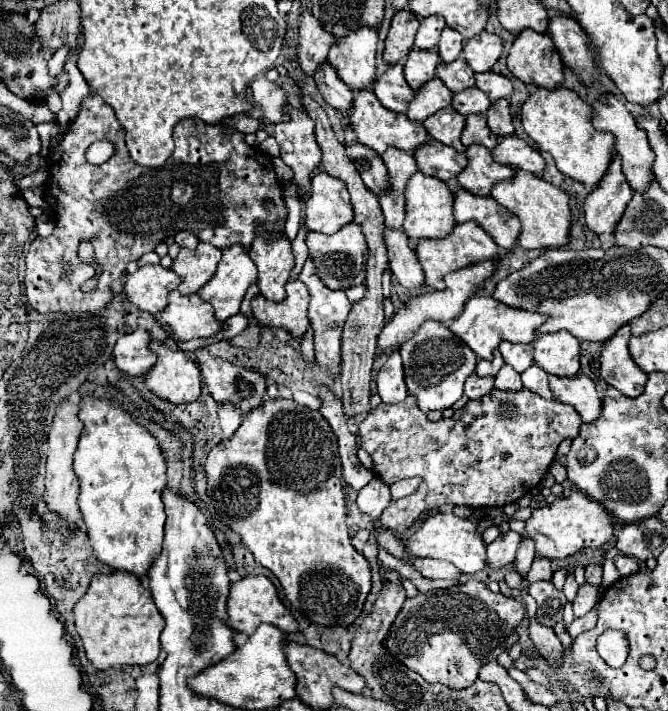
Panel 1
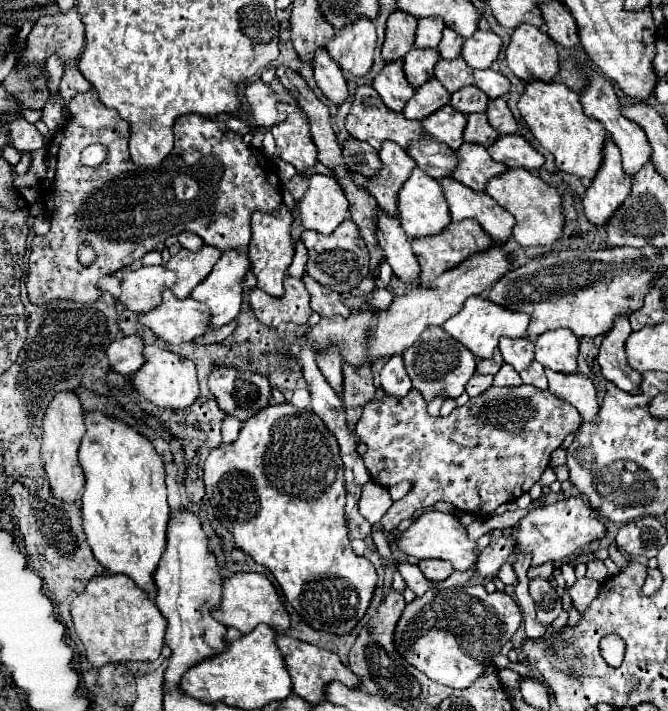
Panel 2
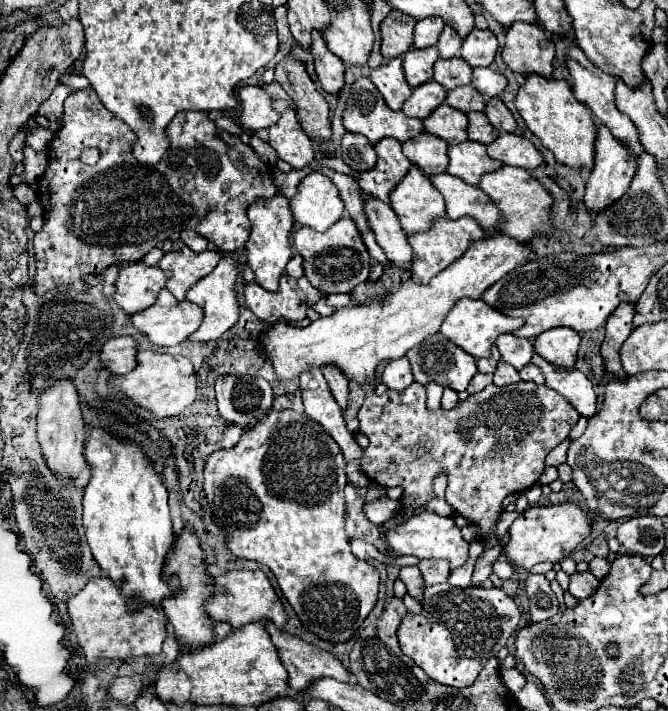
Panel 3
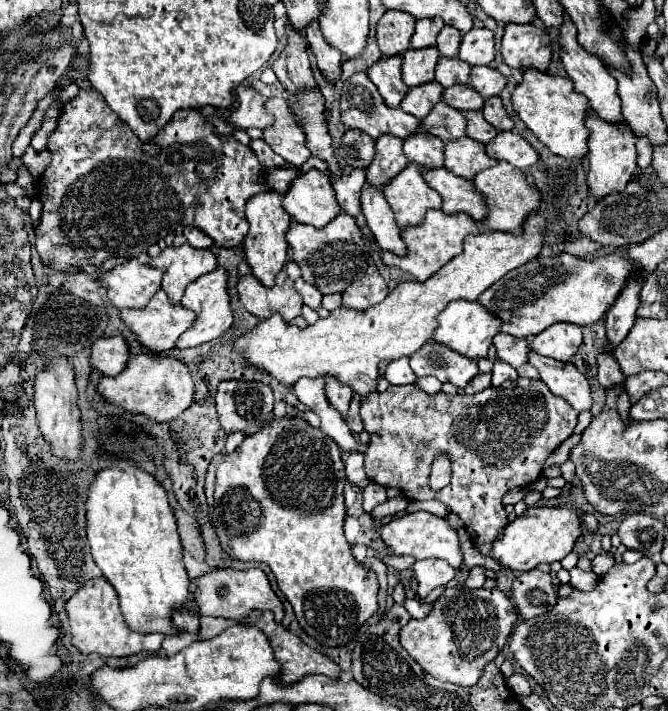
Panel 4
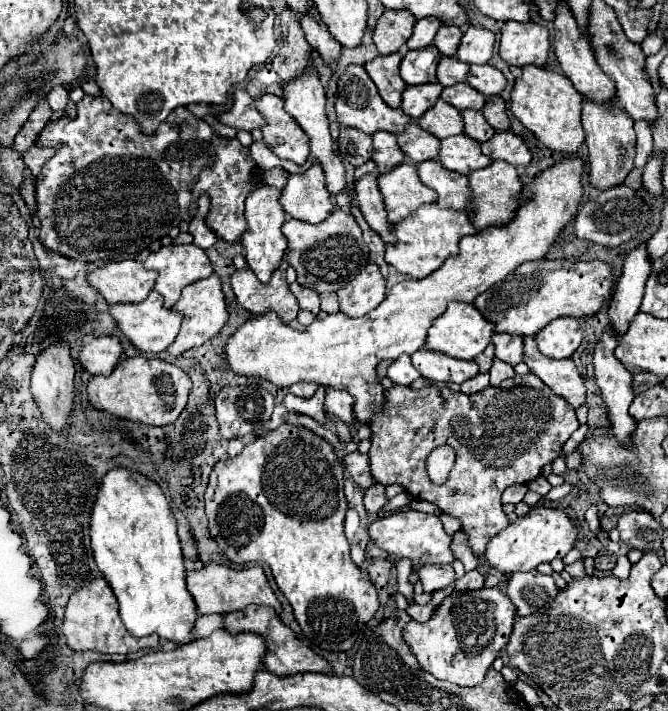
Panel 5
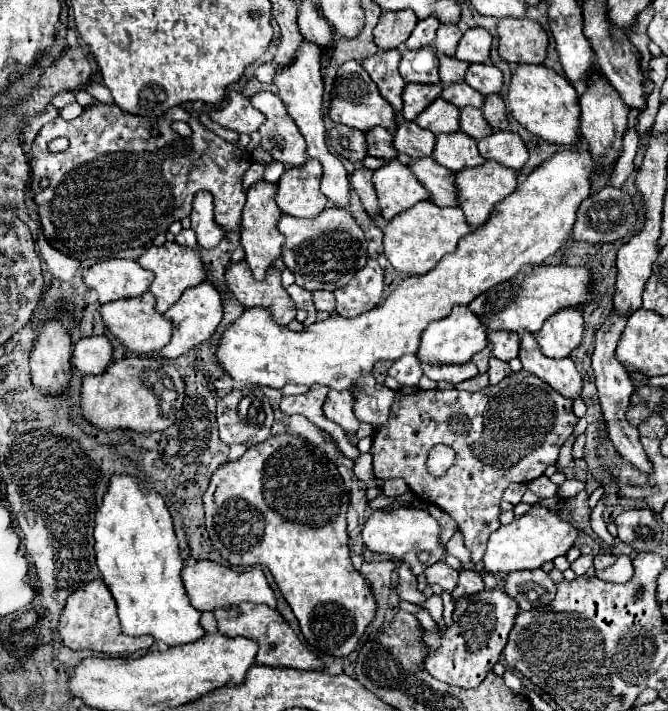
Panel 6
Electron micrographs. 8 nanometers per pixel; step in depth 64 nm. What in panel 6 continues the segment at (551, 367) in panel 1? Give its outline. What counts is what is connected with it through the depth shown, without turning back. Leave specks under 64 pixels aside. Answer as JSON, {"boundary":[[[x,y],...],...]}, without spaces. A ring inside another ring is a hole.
{"boundary":[[[568,306],[566,310],[552,314],[536,334],[542,352],[550,358],[568,356],[582,340],[582,324],[582,306]]]}

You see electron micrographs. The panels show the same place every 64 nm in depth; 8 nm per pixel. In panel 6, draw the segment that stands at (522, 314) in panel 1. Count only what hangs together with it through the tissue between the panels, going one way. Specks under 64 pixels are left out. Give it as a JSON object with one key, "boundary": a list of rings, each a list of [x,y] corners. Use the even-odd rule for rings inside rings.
{"boundary":[[[454,306],[450,316],[446,316],[442,322],[432,322],[420,338],[420,350],[418,358],[432,366],[442,364],[466,364],[478,350],[482,350],[488,344],[486,340],[486,328],[482,322],[470,312],[468,306]]]}

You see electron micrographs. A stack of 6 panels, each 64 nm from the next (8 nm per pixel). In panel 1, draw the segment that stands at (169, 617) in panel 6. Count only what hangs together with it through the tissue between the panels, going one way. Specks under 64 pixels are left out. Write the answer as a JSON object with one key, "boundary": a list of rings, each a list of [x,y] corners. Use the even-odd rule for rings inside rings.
{"boundary":[[[84,398],[80,402],[80,420],[84,422],[84,432],[74,454],[74,472],[80,478],[78,504],[84,516],[88,540],[102,564],[134,574],[142,580],[162,550],[166,522],[166,510],[162,502],[162,492],[166,488],[166,460],[156,438],[146,428],[136,424],[130,414],[118,408],[114,402]]]}

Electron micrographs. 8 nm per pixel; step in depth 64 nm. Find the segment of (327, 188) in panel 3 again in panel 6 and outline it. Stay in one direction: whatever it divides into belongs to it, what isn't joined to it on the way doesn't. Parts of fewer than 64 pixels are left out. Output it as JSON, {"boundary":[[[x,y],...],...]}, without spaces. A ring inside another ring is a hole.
{"boundary":[[[308,160],[302,166],[288,166],[278,180],[276,204],[288,216],[314,218],[326,208],[328,200],[320,192],[322,168],[318,160]]]}

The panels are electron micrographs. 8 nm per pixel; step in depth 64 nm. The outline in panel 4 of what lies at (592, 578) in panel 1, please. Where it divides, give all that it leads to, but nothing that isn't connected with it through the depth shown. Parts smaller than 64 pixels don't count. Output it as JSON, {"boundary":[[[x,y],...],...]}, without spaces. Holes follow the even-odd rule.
{"boundary":[[[604,552],[604,554],[600,554],[600,556],[596,556],[596,558],[592,560],[592,570],[594,570],[594,574],[598,574],[598,576],[604,576],[612,566],[614,566],[614,558],[612,558],[610,552]]]}

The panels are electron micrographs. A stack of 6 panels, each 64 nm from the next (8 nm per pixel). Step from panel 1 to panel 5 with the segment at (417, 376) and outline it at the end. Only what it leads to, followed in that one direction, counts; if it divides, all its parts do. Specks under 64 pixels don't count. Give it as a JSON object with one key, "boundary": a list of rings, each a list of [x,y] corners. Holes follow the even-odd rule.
{"boundary":[[[426,348],[418,350],[412,356],[412,362],[424,378],[430,378],[430,380],[436,380],[436,382],[462,384],[464,380],[474,378],[478,374],[478,364],[476,362],[446,358],[444,354],[434,354]]]}

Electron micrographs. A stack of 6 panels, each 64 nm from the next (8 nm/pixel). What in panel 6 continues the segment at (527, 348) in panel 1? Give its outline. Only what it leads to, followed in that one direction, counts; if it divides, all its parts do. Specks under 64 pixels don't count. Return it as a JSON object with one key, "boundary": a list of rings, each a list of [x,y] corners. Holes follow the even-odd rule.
{"boundary":[[[490,332],[488,342],[494,346],[492,356],[508,362],[518,356],[520,348],[520,334],[518,332]]]}

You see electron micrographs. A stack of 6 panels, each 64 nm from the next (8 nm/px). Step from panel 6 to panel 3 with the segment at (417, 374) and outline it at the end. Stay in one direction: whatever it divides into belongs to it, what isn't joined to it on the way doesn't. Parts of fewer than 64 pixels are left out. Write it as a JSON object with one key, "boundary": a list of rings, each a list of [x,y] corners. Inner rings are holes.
{"boundary":[[[406,358],[392,360],[384,368],[382,382],[392,390],[404,390],[406,386],[410,386],[414,382],[414,376],[412,376],[412,370],[410,370],[410,362]]]}

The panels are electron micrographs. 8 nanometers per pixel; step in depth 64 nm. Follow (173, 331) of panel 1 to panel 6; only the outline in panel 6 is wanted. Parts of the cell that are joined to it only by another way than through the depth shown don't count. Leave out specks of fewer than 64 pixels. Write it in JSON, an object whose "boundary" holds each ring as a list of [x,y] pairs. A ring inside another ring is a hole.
{"boundary":[[[150,292],[138,298],[122,298],[122,300],[100,304],[100,316],[106,328],[120,340],[124,350],[134,352],[134,354],[156,352],[158,348],[166,346],[166,342],[170,342],[170,336],[174,330],[172,322],[162,318],[162,314],[154,310],[154,296]]]}

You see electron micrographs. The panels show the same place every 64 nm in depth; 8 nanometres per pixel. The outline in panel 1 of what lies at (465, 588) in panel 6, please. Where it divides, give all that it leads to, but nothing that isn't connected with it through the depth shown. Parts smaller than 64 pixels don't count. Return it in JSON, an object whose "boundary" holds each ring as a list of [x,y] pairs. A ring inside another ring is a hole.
{"boundary":[[[504,532],[494,542],[486,546],[486,566],[488,570],[500,570],[508,566],[514,560],[514,554],[522,542],[522,536],[518,532]]]}

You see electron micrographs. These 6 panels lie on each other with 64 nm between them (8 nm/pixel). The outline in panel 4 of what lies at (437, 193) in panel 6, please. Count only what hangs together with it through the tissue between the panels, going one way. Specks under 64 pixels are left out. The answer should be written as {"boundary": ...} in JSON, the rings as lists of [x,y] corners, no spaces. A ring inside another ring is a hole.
{"boundary":[[[424,168],[422,178],[442,196],[442,210],[448,214],[466,212],[476,222],[486,216],[486,204],[474,184],[462,176],[450,174],[446,168]]]}

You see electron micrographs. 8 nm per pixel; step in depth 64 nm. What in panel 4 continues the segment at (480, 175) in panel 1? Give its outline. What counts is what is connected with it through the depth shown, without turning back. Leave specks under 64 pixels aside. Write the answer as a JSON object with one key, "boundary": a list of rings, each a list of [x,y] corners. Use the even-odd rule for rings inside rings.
{"boundary":[[[462,136],[458,140],[450,140],[444,146],[444,166],[462,178],[472,180],[474,174],[480,170],[492,168],[496,160],[488,158],[484,152],[484,144],[478,140],[472,140],[468,136]]]}

